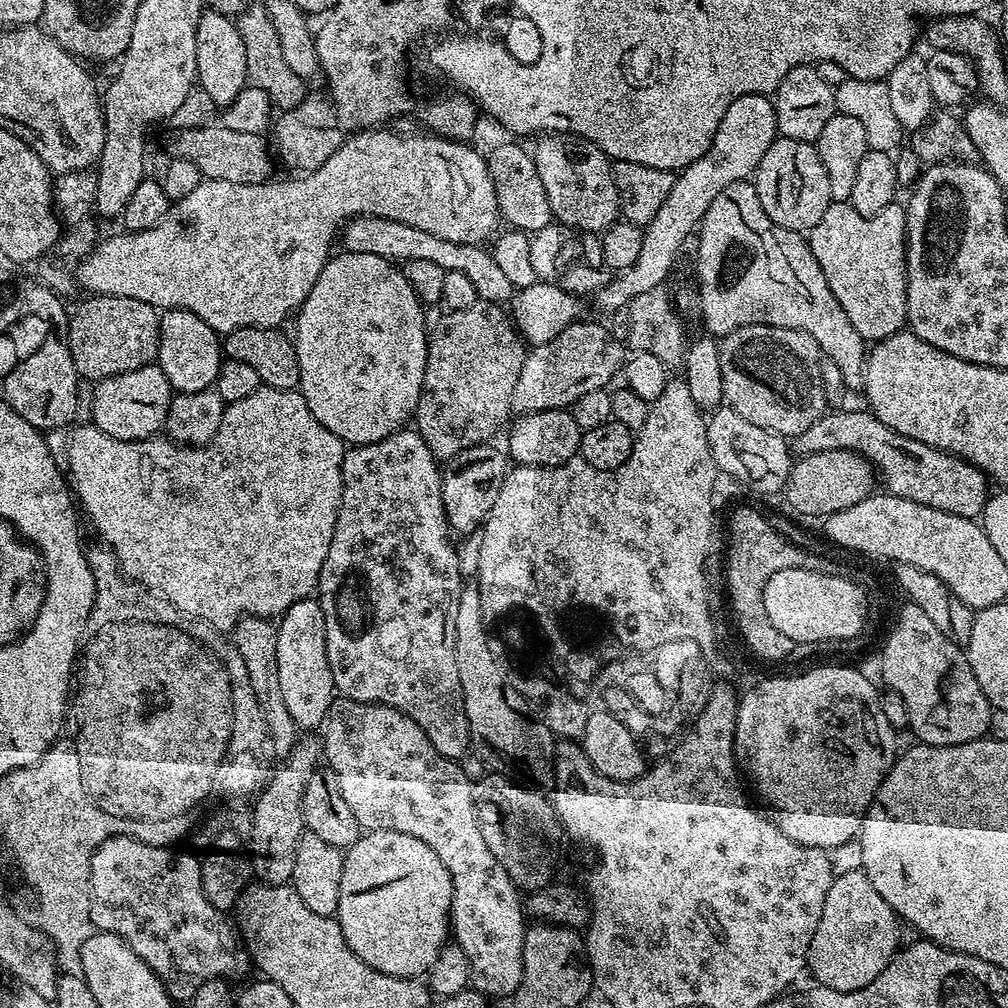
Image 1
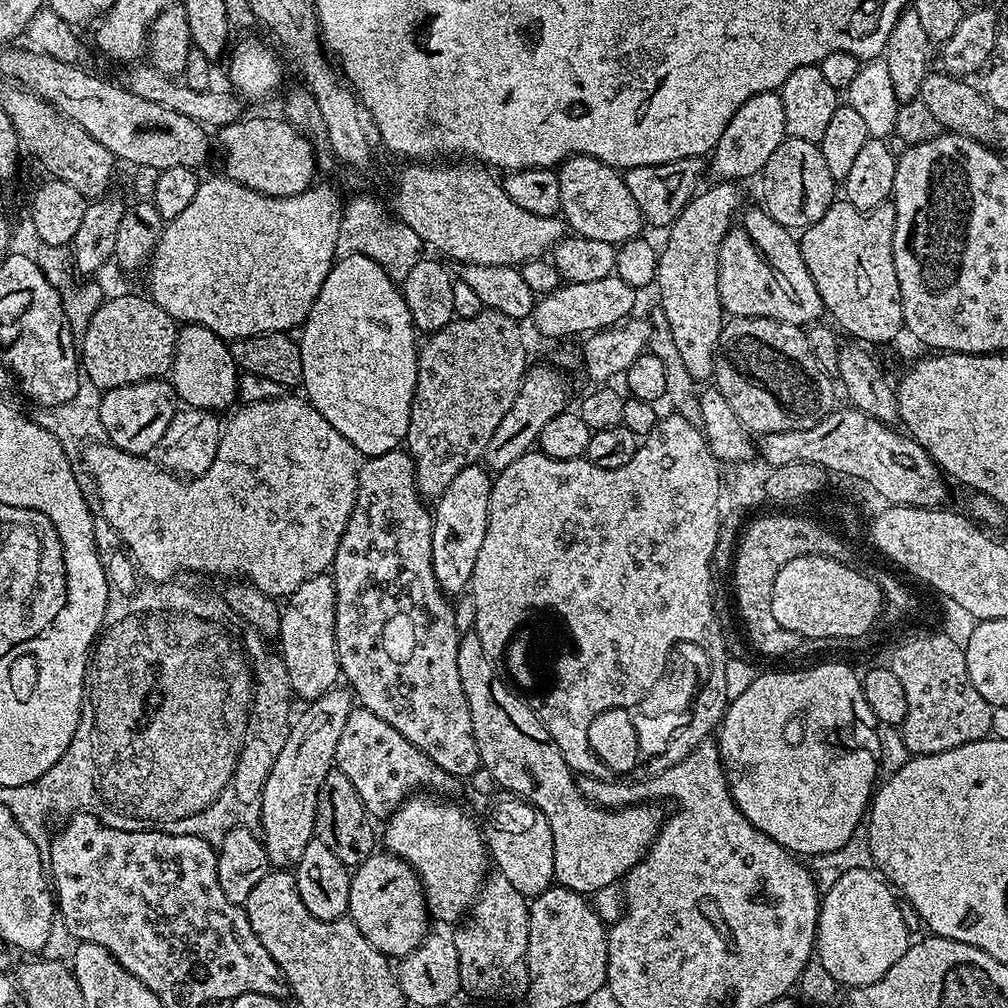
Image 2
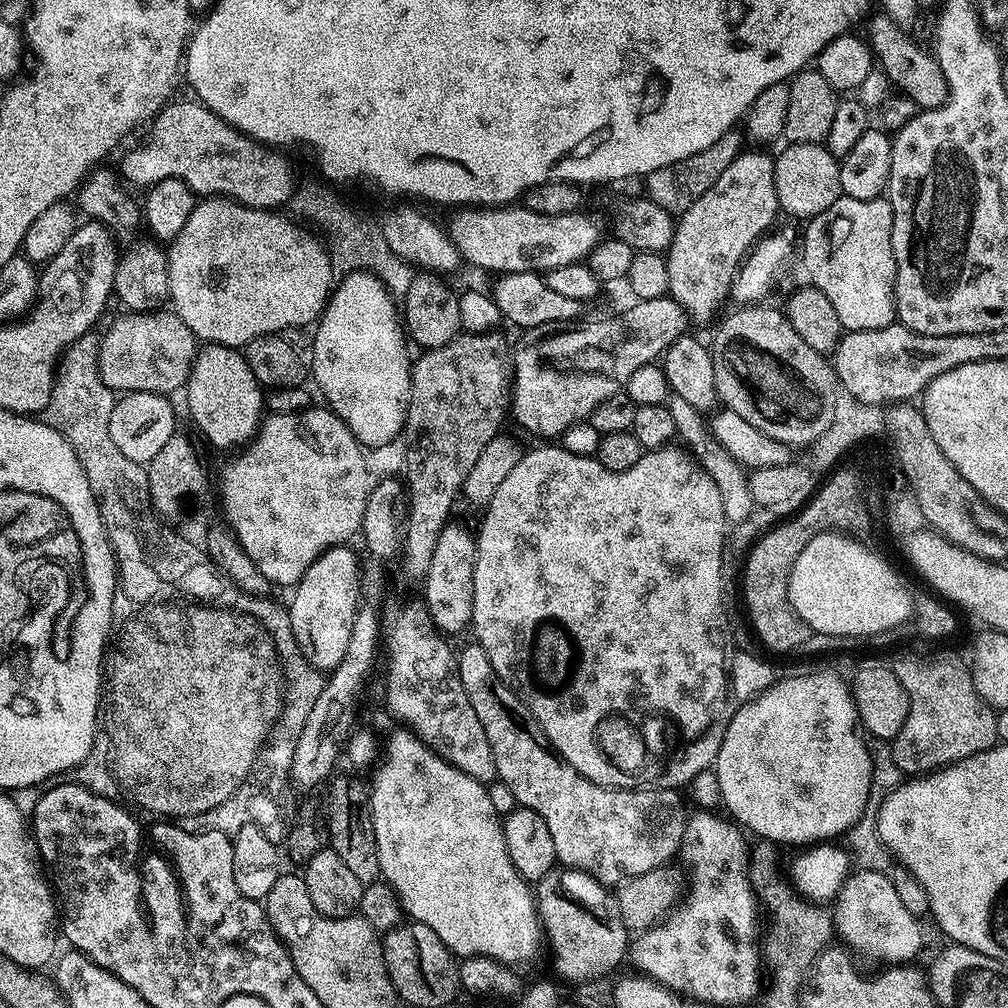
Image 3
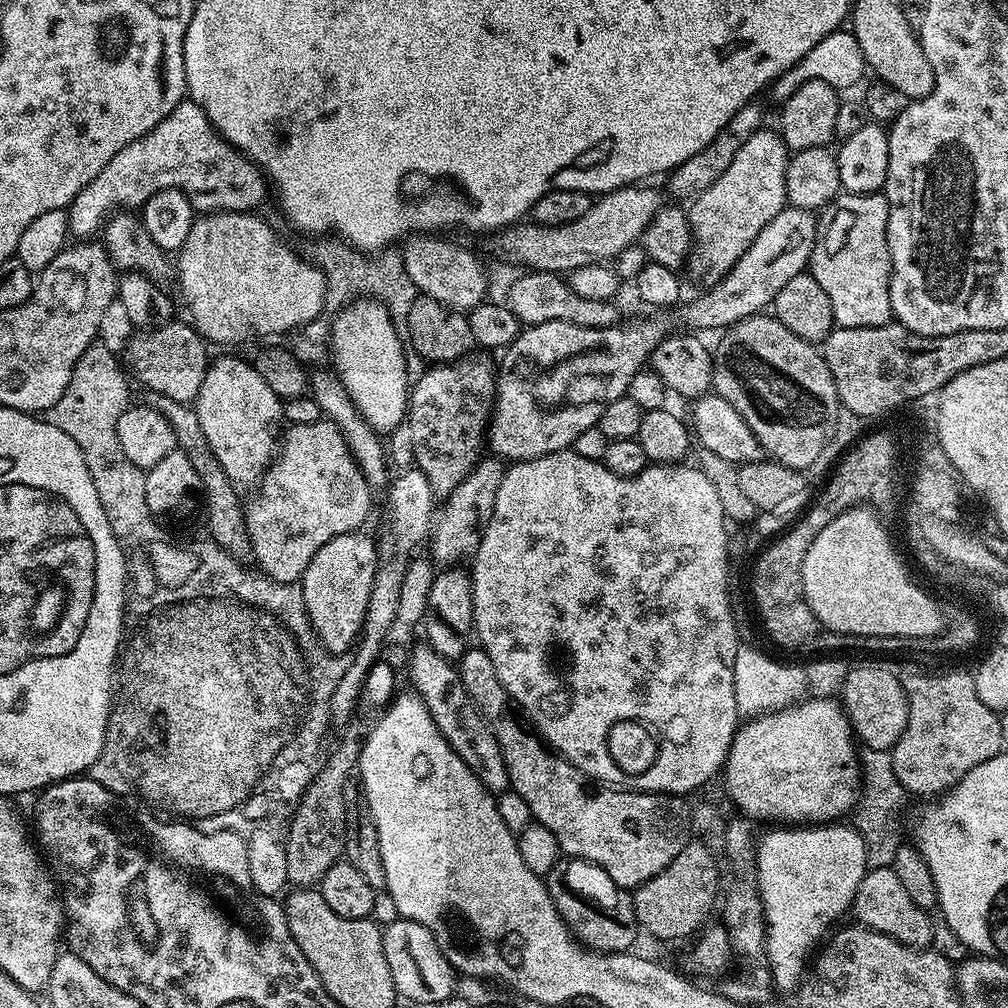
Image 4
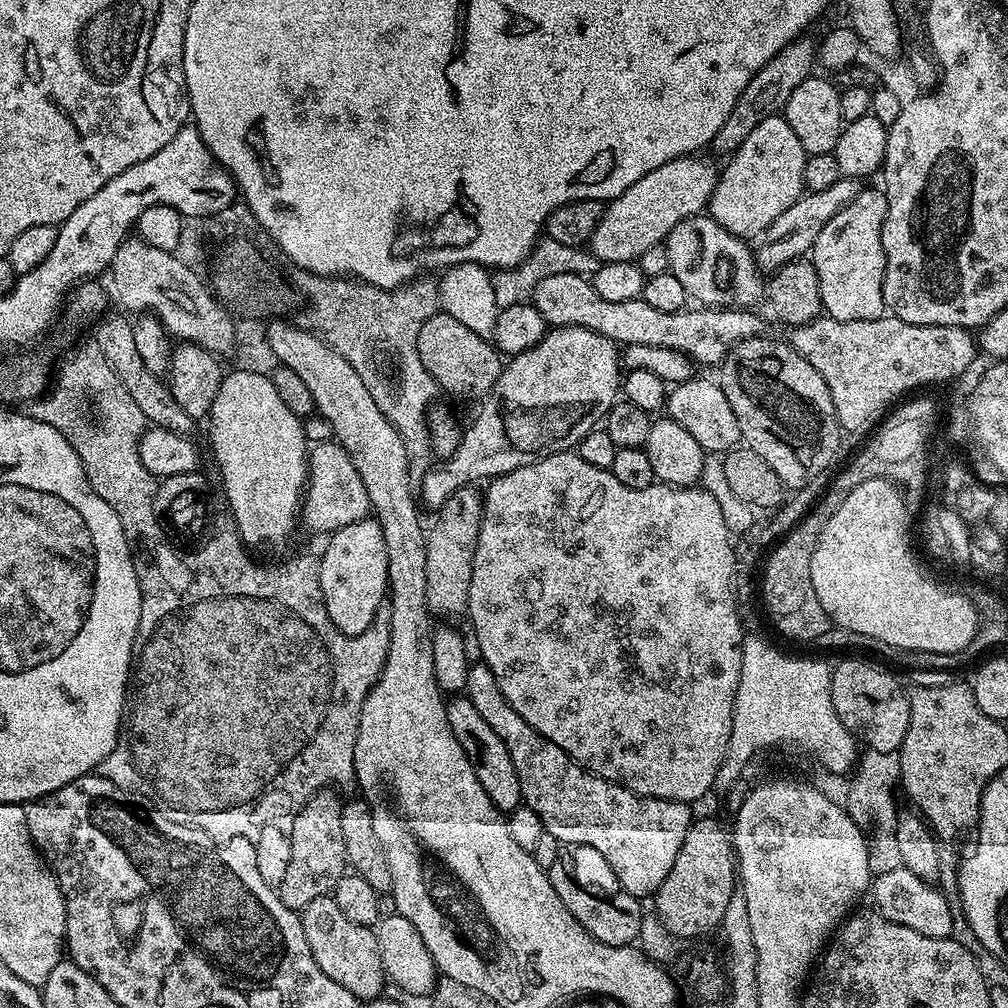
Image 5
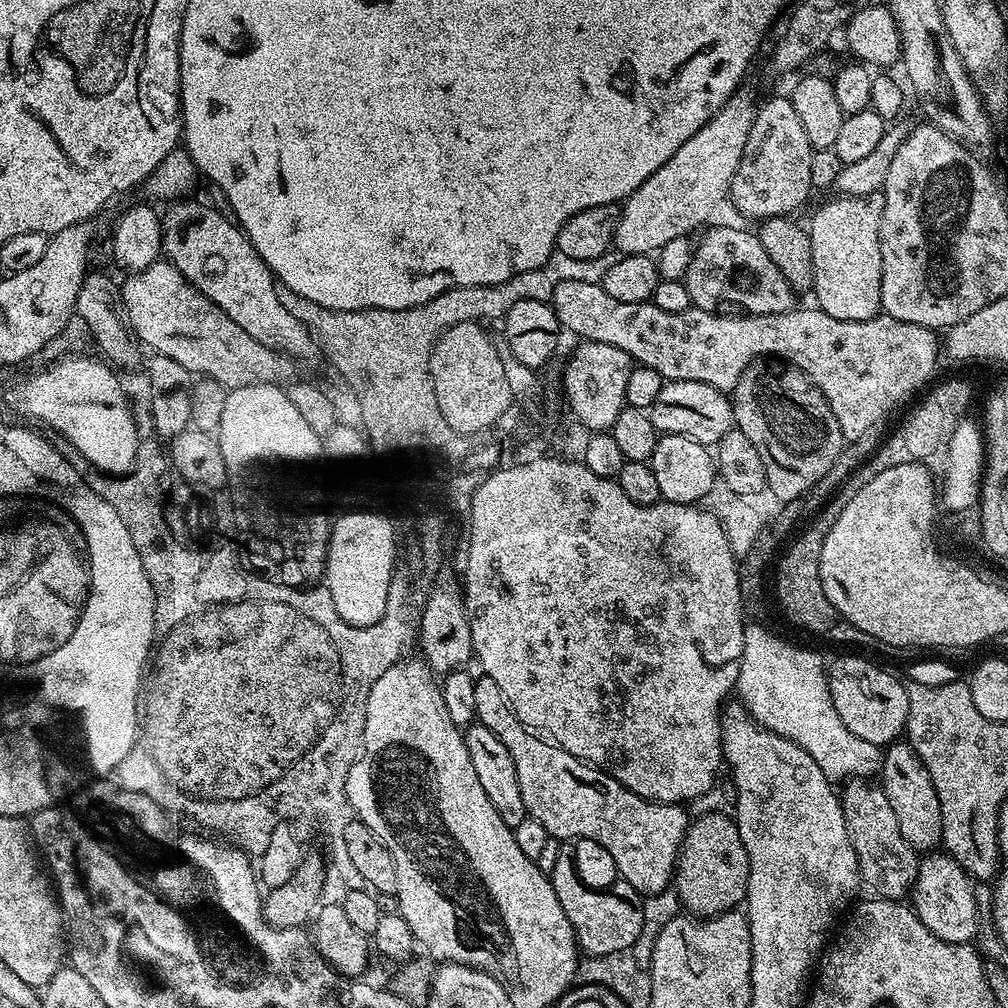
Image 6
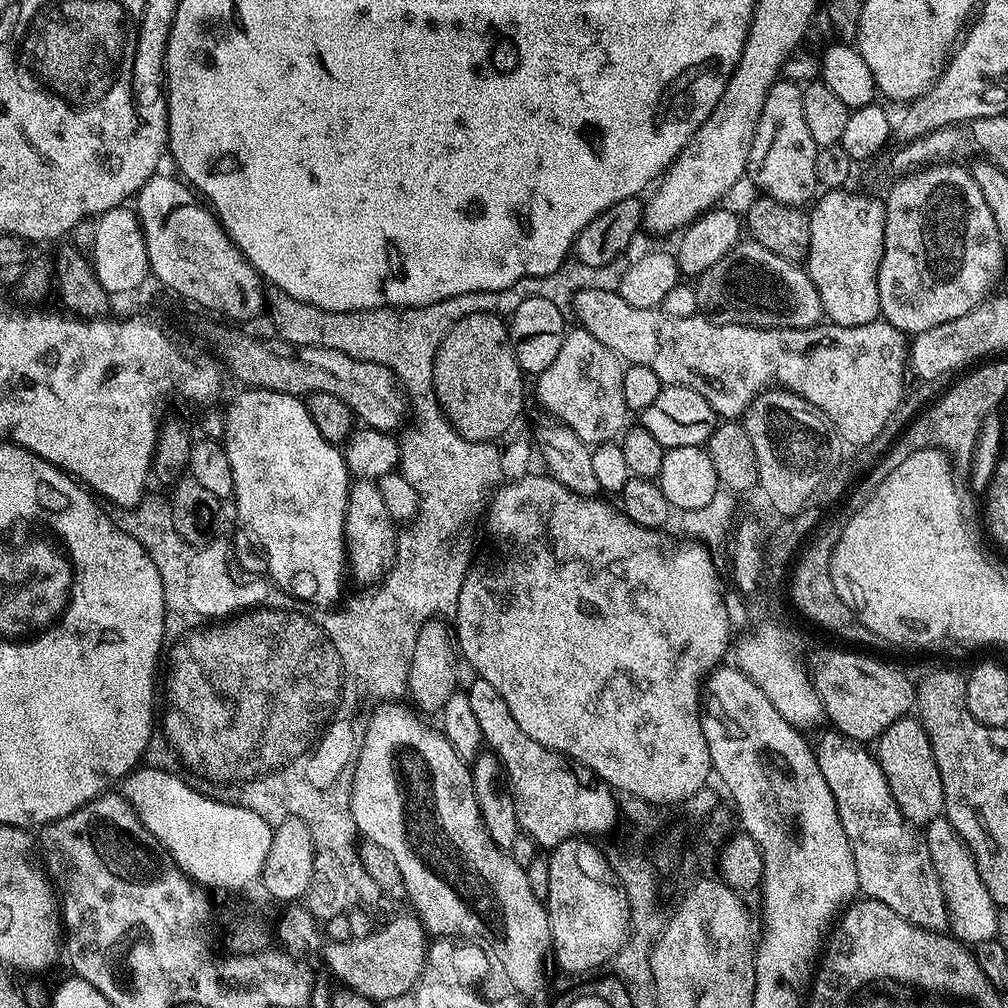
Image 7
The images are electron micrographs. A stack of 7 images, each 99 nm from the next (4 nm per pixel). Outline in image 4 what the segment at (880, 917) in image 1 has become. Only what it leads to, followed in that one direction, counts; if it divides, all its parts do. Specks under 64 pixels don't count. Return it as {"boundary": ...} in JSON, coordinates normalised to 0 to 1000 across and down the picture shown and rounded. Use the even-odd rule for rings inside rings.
{"boundary":[[[885,860],[862,863],[857,866],[855,875],[849,884],[847,906],[854,918],[866,921],[869,925],[879,927],[905,940],[919,940],[925,933],[925,913],[918,902],[907,899],[907,891],[899,887],[895,875],[891,875],[891,867]]]}

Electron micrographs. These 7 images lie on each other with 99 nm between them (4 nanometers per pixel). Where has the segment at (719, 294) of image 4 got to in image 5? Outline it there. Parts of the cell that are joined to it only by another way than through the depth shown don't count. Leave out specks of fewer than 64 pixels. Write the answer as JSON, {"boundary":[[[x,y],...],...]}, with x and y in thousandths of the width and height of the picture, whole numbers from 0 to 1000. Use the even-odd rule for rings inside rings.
{"boundary":[[[834,176],[833,179],[821,185],[817,188],[799,191],[784,208],[772,212],[768,220],[763,224],[758,243],[754,250],[749,251],[750,261],[758,268],[769,268],[775,266],[777,262],[782,262],[786,258],[793,258],[801,253],[811,239],[812,232],[815,230],[816,224],[830,211],[837,206],[854,190],[854,182],[848,176]]]}

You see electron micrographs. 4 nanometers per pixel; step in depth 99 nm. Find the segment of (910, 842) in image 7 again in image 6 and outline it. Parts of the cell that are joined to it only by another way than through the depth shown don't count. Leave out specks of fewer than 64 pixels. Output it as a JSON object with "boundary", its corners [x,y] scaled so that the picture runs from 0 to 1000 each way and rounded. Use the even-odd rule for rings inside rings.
{"boundary":[[[857,772],[842,773],[832,787],[833,799],[839,812],[839,823],[849,844],[853,871],[858,878],[866,881],[870,890],[879,893],[893,893],[902,888],[905,877],[913,863],[914,850],[891,823],[891,812],[879,793],[877,783],[872,777],[863,777]]]}

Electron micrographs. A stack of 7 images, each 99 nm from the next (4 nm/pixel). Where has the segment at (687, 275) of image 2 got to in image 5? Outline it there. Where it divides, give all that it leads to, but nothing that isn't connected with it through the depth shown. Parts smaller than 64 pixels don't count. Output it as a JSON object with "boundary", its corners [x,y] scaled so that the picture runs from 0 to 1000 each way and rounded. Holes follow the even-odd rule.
{"boundary":[[[771,113],[752,121],[744,137],[732,144],[725,152],[723,159],[726,160],[711,174],[706,194],[702,197],[701,213],[729,234],[757,235],[768,216],[784,208],[784,204],[799,192],[798,166],[802,156],[777,114]]]}

